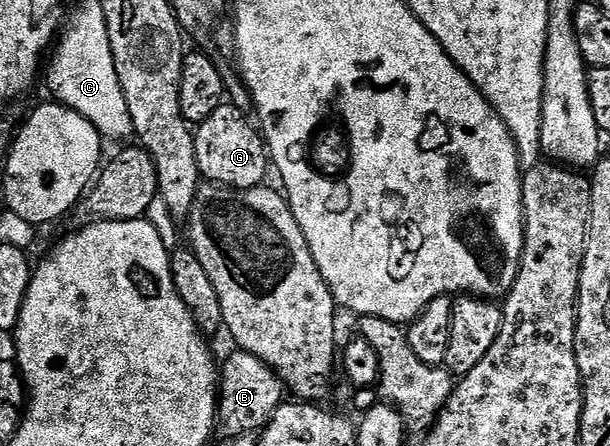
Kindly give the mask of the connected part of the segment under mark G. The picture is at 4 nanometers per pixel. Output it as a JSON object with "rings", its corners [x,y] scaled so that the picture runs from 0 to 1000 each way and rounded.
{"rings":[[[369,229],[320,289],[325,381],[336,406],[390,426],[425,422],[434,410],[439,377],[443,386],[439,336],[421,280],[400,260],[395,244]]]}

